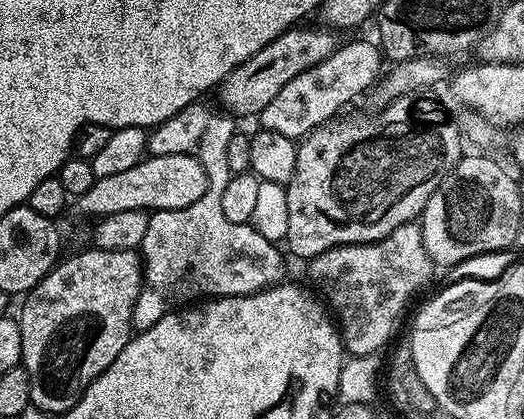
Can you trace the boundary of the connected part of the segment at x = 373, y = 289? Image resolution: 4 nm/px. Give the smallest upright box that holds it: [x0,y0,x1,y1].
[307,221,435,356]

